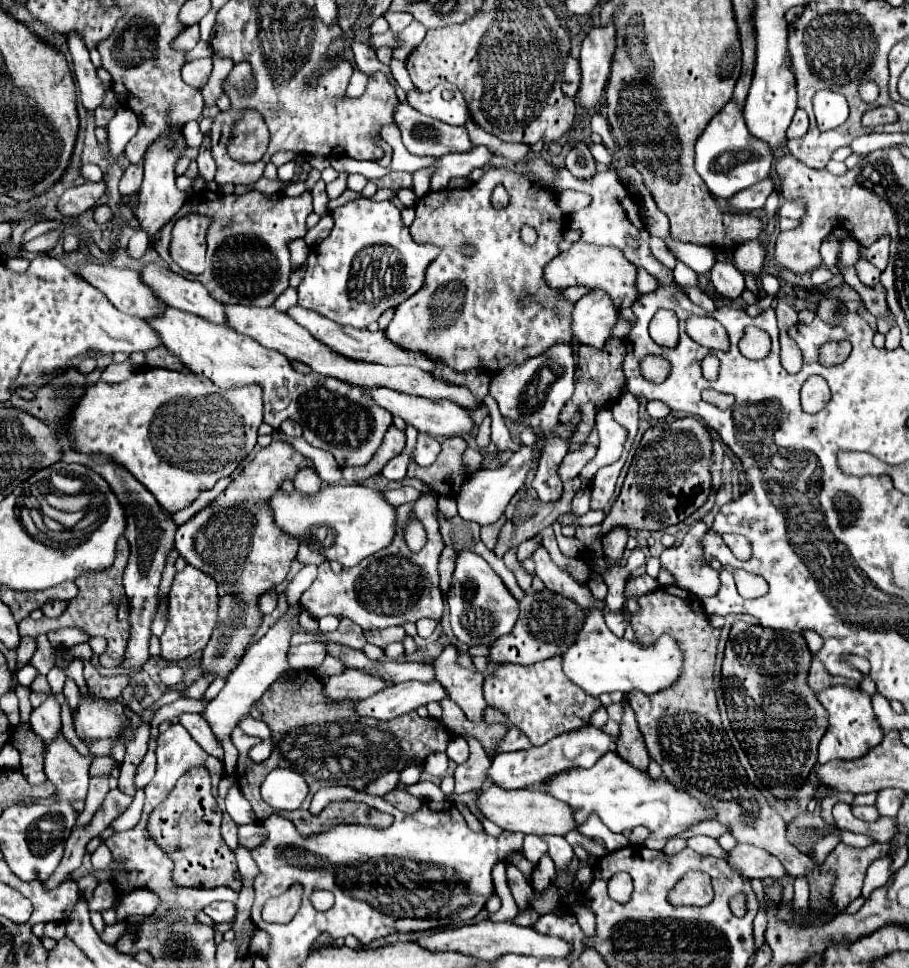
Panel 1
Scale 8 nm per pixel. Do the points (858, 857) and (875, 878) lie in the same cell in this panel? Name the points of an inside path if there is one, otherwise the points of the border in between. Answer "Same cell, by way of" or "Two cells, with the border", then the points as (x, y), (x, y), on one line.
Two cells, with the border (862, 894), (864, 879), (868, 867), (871, 865), (871, 862), (874, 862), (877, 858), (882, 858), (883, 856), (886, 856), (890, 852), (891, 846)

